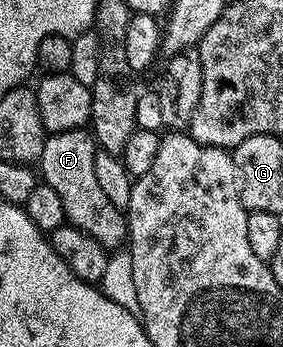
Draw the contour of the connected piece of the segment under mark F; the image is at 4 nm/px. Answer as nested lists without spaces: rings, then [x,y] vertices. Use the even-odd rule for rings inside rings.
[[[86,130],[56,131],[48,134],[43,151],[37,160],[37,171],[42,182],[48,183],[61,197],[65,205],[67,223],[88,231],[101,245],[108,249],[119,249],[128,238],[127,216],[109,197],[93,174],[93,157],[97,144]]]

